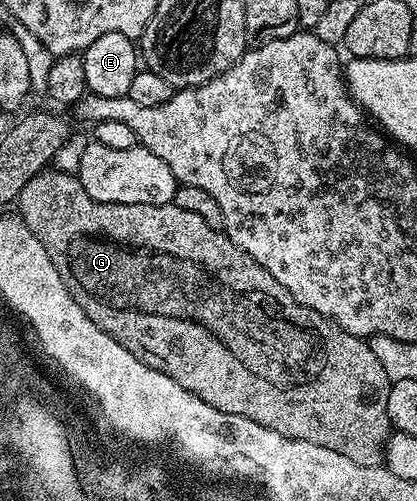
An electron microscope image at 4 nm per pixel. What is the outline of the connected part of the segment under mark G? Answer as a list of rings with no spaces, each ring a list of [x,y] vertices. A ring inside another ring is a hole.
[[[47,167],[34,178],[29,179],[23,190],[20,191],[16,200],[17,212],[22,218],[32,235],[40,239],[44,251],[48,251],[51,263],[60,271],[60,279],[64,279],[64,287],[78,297],[80,307],[100,331],[112,335],[140,363],[144,363],[149,369],[160,371],[168,375],[168,379],[174,379],[184,387],[184,391],[192,391],[204,403],[216,407],[225,413],[240,415],[260,423],[260,427],[268,427],[288,439],[296,439],[304,443],[316,443],[320,447],[328,447],[328,451],[336,451],[336,455],[344,455],[352,459],[352,463],[361,465],[382,465],[384,461],[384,442],[390,436],[390,420],[388,419],[388,391],[390,390],[390,379],[383,364],[376,359],[369,340],[352,335],[338,326],[337,321],[312,311],[312,307],[304,307],[284,288],[252,255],[240,251],[236,243],[227,237],[221,229],[208,227],[200,215],[192,211],[184,211],[184,207],[173,207],[170,205],[145,205],[144,203],[100,203],[93,201],[84,191],[84,187],[78,182],[73,173],[62,173],[57,167]]]

